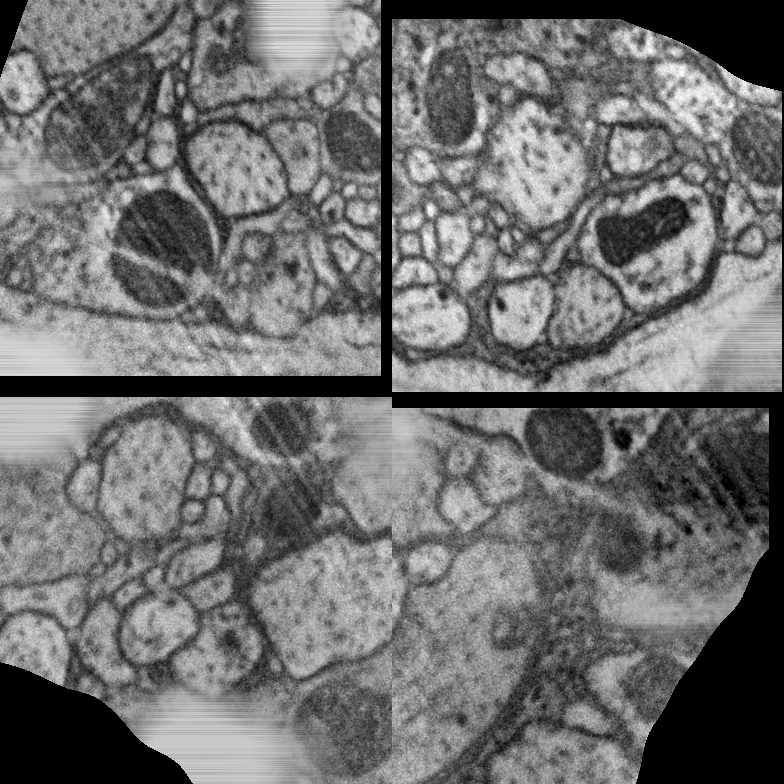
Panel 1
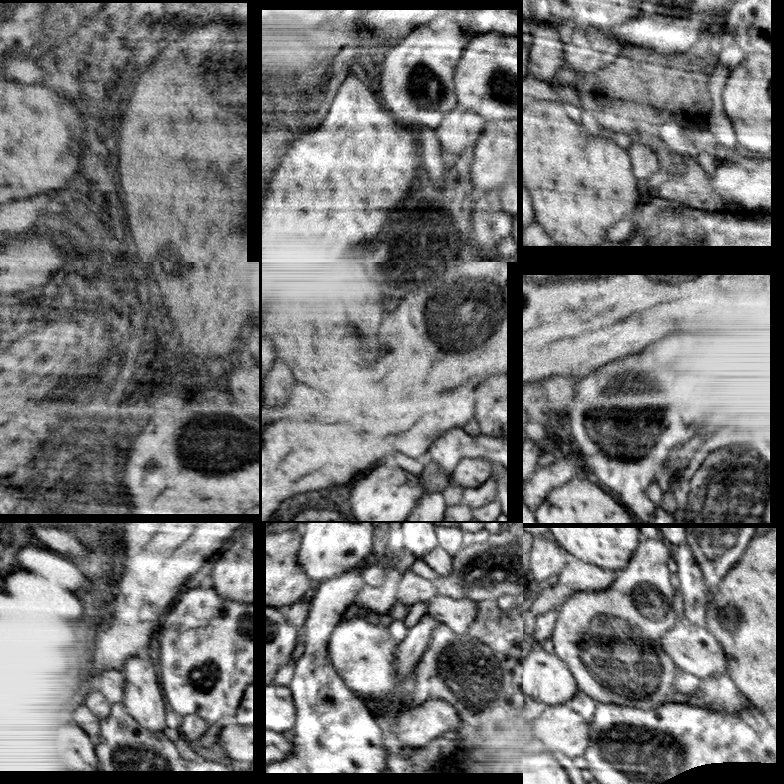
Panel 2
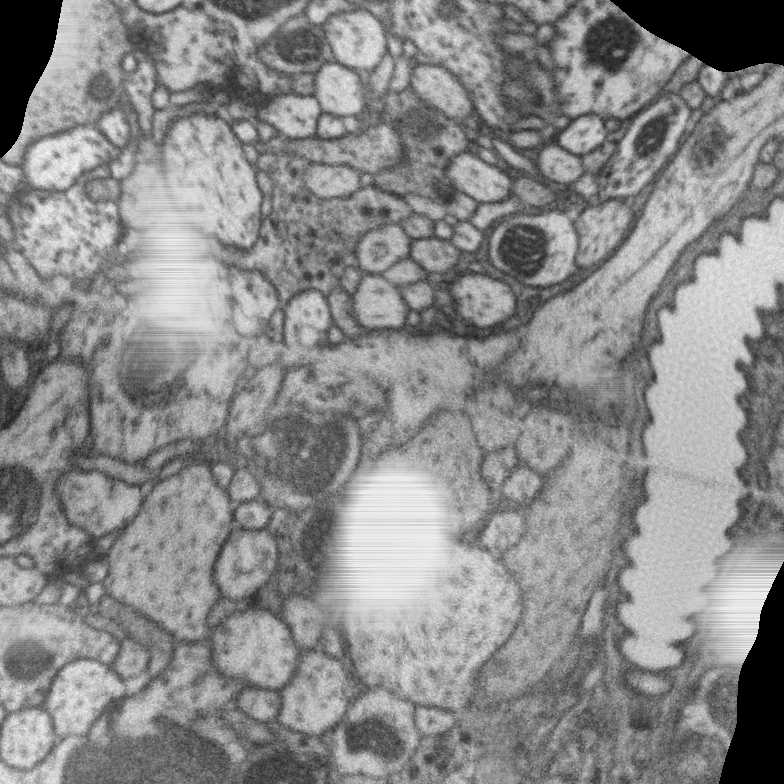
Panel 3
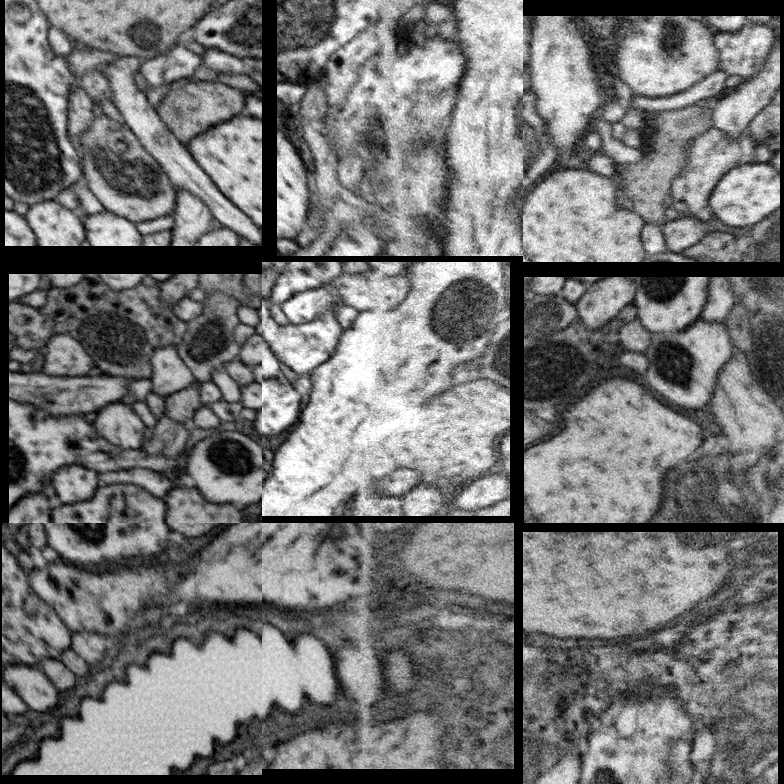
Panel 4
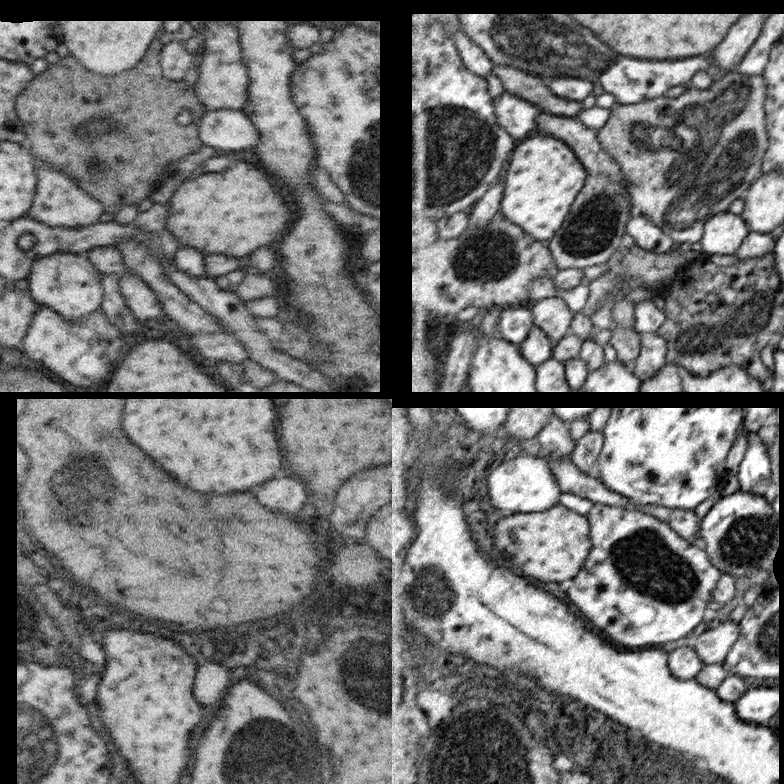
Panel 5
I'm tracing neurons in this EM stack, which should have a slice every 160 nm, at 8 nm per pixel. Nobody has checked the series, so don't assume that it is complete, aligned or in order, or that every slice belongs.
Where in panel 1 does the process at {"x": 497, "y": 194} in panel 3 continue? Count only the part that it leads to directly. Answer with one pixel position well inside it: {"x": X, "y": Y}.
{"x": 423, "y": 167}

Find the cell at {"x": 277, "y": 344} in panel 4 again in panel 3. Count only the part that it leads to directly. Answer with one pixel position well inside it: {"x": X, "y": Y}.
{"x": 379, "y": 308}

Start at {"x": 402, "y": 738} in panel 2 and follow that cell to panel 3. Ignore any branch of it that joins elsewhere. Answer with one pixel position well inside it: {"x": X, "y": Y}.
{"x": 439, "y": 89}

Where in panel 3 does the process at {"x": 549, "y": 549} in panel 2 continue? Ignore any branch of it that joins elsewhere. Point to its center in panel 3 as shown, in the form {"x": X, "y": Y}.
{"x": 325, "y": 182}

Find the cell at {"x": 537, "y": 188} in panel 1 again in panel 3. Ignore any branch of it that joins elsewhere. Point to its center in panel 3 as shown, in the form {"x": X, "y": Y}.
{"x": 554, "y": 165}

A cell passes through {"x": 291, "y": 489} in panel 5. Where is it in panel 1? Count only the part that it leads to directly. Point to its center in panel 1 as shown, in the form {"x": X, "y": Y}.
{"x": 426, "y": 564}

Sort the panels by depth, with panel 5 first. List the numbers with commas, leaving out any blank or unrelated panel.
5, 1, 2, 4, 3

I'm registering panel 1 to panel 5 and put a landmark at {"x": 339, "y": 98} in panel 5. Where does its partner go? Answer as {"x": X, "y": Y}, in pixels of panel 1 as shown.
{"x": 76, "y": 284}

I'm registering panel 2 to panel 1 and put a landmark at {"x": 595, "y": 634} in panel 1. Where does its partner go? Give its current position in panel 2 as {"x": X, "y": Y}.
{"x": 113, "y": 280}

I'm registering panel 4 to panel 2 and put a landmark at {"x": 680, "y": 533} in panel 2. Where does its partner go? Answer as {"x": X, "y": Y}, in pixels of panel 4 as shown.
{"x": 233, "y": 65}

